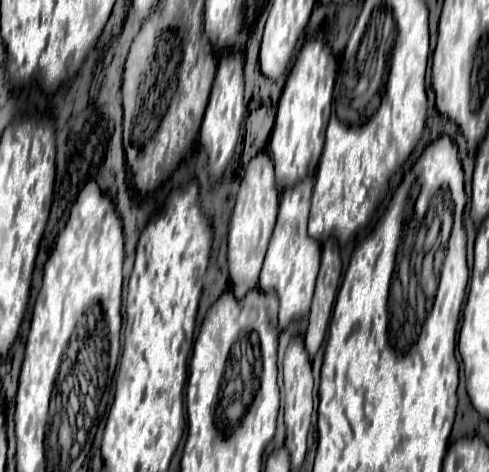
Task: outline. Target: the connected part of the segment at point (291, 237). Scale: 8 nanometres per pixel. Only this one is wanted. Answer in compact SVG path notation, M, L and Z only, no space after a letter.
M307 178L299 182L295 188L289 188L281 196L279 204L279 216L277 226L265 256L265 264L261 270L259 290L269 292L275 290L279 296L279 316L277 324L279 330L287 330L287 326L293 320L305 318L311 308L313 292L315 292L315 280L319 272L321 262L321 244L307 234L307 218L309 218L309 204L313 192L313 178Z

